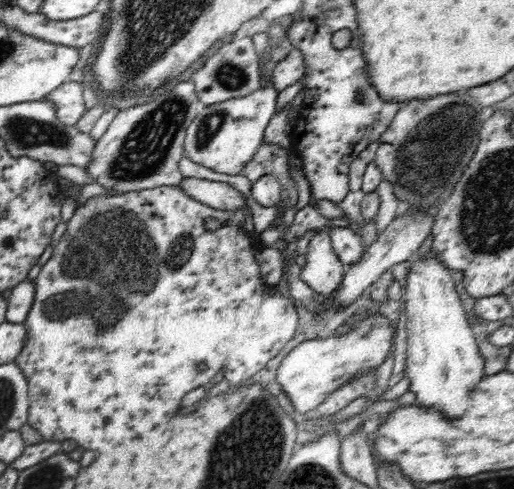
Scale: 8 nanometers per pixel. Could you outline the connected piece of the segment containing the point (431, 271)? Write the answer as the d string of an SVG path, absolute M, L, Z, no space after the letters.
M431 252L429 259L420 264L415 264L412 259L413 270L407 279L407 285L403 289L403 298L407 316L407 349L405 354L405 377L408 378L408 389L410 394L414 395L414 404L422 410L438 410L448 422L454 422L466 414L470 408L470 394L474 386L485 376L484 357L480 353L478 344L476 344L477 330L467 319L467 312L462 309L462 304L454 289L452 277L448 275L446 266Z

